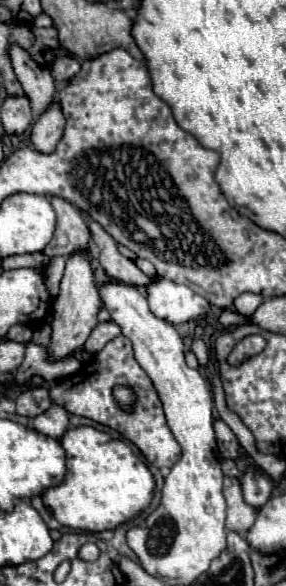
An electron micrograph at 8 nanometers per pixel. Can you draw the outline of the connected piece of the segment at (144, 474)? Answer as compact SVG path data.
M79 426L69 428L59 442L67 454L67 476L63 484L43 492L43 502L59 524L83 532L115 530L151 504L155 478L123 440L91 426Z

